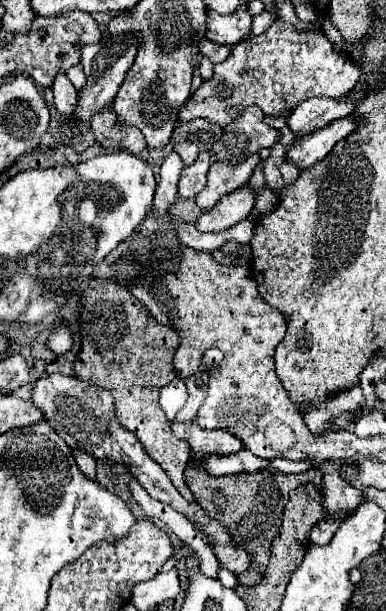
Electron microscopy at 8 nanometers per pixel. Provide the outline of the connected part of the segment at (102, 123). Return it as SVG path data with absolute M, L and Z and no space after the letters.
M111 105L103 107L93 115L91 129L95 133L95 139L109 149L123 149L133 155L139 155L147 147L143 133L137 127L119 125L117 113L113 111Z

